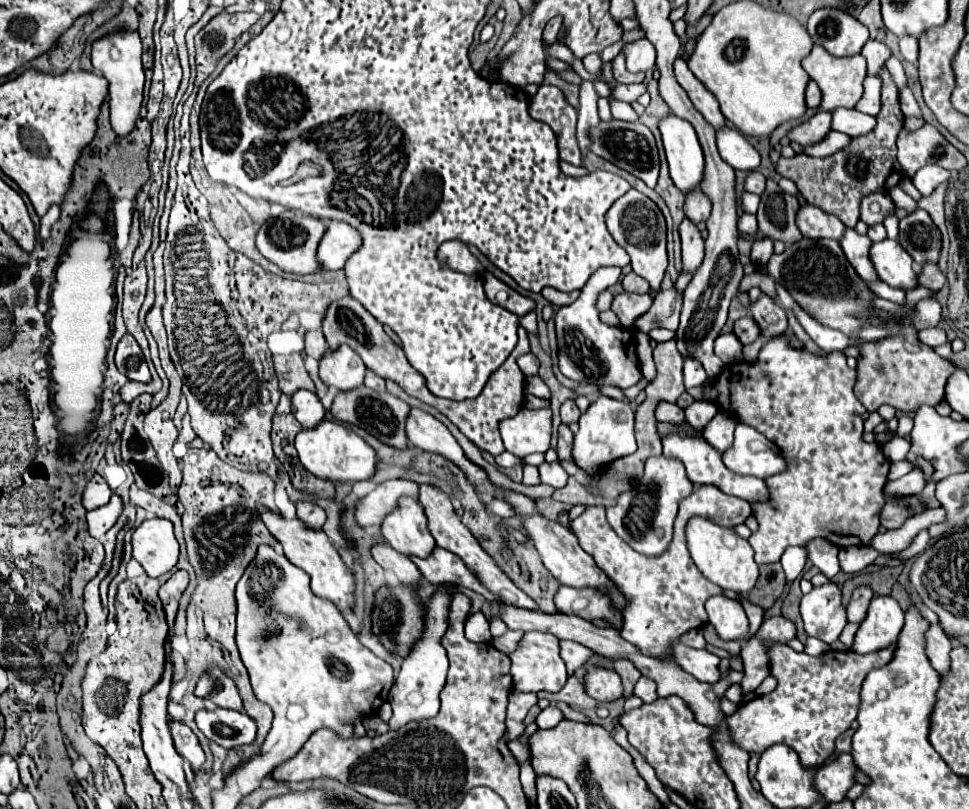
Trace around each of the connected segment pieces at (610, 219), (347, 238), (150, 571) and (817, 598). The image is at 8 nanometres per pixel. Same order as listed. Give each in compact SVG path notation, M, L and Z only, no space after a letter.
M630 188L608 210L606 224L608 224L608 232L612 234L612 238L628 252L632 270L638 276L642 276L644 280L648 280L654 290L658 290L660 282L662 282L662 276L666 272L666 266L668 266L668 258L666 258L666 222L664 222L662 212L658 210L658 206L650 198L646 198L642 192Z
M332 220L318 246L318 260L322 262L324 270L342 270L358 246L362 246L360 232L346 222Z
M146 518L132 534L132 556L150 578L158 578L172 570L178 562L178 542L172 522Z
M828 582L820 588L814 588L802 598L800 614L808 636L814 636L826 644L838 640L842 628L846 626L846 610L842 606L840 586Z

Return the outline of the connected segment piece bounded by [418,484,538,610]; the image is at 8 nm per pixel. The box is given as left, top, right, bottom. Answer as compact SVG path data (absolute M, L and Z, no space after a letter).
M420 484L418 502L420 502L422 508L424 508L424 514L426 514L426 518L428 518L428 530L430 530L430 534L432 534L432 538L436 540L436 546L446 548L446 550L454 552L456 556L460 556L460 558L466 562L466 566L478 576L478 580L480 580L490 592L494 592L496 596L500 596L506 604L520 606L520 608L526 608L526 610L538 610L538 604L536 604L530 596L526 596L526 594L500 570L500 566L482 550L480 542L470 534L470 530L462 524L460 516L454 512L454 506L452 506L452 502L450 502L450 496L448 496L444 490L440 490L440 488L432 486L432 484Z

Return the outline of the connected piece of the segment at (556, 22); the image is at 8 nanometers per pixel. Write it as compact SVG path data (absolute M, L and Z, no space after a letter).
M555 16L546 24L543 34L542 34L542 41L544 44L552 44L556 41L556 36L562 26L562 17Z

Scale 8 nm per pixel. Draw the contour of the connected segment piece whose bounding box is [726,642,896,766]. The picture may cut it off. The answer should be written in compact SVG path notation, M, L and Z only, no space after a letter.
M780 642L770 644L770 676L776 678L778 686L770 694L740 706L734 716L726 718L734 742L748 752L764 752L772 744L786 744L800 756L802 766L822 766L834 754L836 738L858 716L860 686L866 674L888 664L894 658L894 650L896 642L874 654L830 650L822 656L808 656Z

